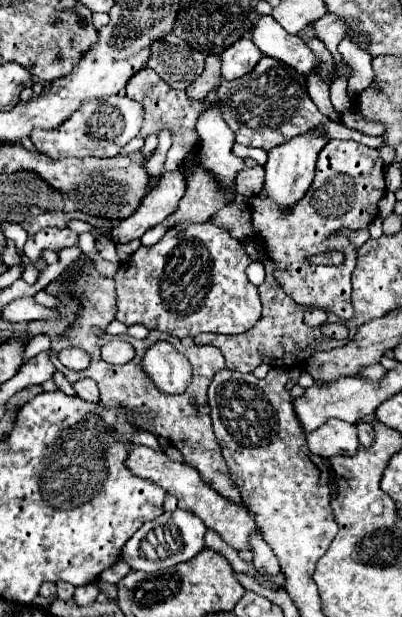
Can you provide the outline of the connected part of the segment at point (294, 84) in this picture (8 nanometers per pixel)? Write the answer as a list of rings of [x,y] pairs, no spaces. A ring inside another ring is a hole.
[[[262,57],[258,65],[240,79],[222,81],[218,87],[218,107],[224,121],[236,135],[236,143],[260,147],[264,151],[270,151],[296,135],[314,131],[316,127],[322,127],[322,131],[330,139],[352,139],[372,149],[384,145],[380,137],[366,137],[360,131],[348,129],[346,125],[334,123],[326,115],[322,115],[308,97],[306,77],[272,57]]]

